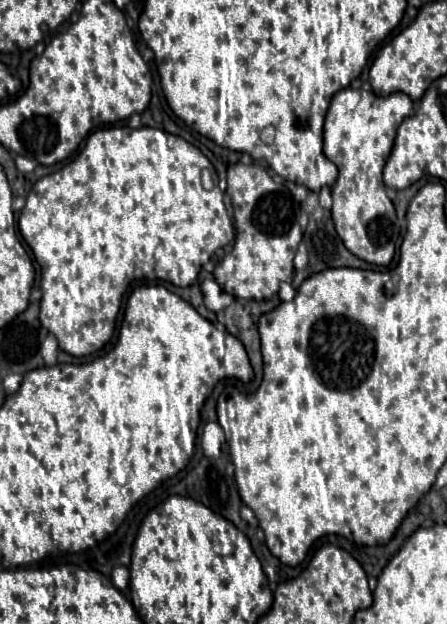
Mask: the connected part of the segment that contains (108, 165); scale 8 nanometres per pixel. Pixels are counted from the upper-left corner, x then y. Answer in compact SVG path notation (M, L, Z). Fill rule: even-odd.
M123 124L123 126L109 126L109 128L101 128L101 130L91 132L83 150L75 156L75 160L65 164L61 170L47 174L35 182L35 186L31 188L31 192L27 196L25 208L21 210L21 216L19 216L19 232L21 232L23 240L29 244L29 248L33 250L37 264L41 266L41 292L43 292L43 296L41 296L41 324L51 334L57 336L61 350L69 352L71 356L87 356L87 354L101 350L105 346L105 342L113 336L115 318L117 318L117 312L121 308L121 298L123 298L125 290L135 280L167 280L175 286L189 286L197 280L201 266L205 262L209 262L213 252L217 248L227 246L233 240L235 228L233 228L233 222L225 210L221 188L213 186L211 190L205 190L201 184L201 172L205 168L215 170L213 164L203 156L203 152L199 148L195 148L193 144L189 144L187 140L183 140L181 136L167 134L159 128L149 128L149 126L131 128L131 126Z

